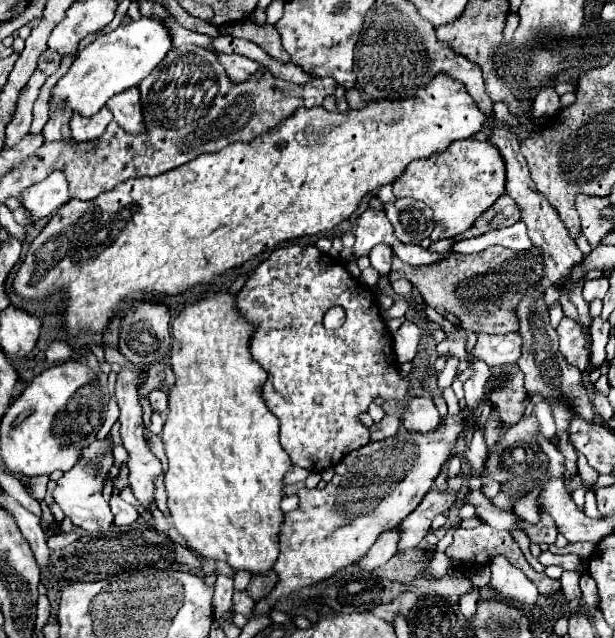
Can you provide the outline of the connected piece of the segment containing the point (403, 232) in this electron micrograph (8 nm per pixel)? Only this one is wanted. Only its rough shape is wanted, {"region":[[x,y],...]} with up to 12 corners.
{"region":[[417,200],[385,204],[403,244],[433,232],[433,210]]}

